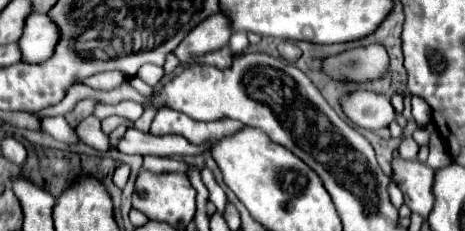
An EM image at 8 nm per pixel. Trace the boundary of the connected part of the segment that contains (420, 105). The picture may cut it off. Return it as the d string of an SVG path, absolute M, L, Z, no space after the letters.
M414 95L412 97L412 117L418 123L418 127L424 127L430 121L430 113L432 113L430 105L422 97Z

